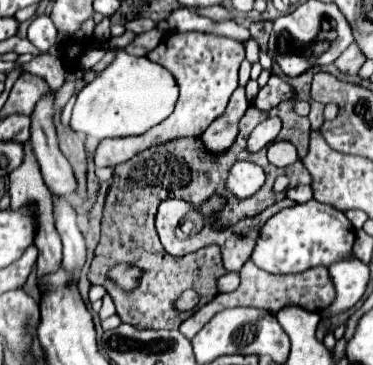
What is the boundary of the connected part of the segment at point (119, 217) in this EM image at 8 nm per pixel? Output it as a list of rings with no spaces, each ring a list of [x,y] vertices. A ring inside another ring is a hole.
[[[284,101],[278,107],[270,109],[268,113],[248,107],[246,115],[240,121],[240,133],[234,141],[234,145],[220,155],[212,155],[204,149],[204,145],[200,145],[200,139],[174,139],[170,143],[158,145],[158,147],[150,147],[138,155],[134,155],[130,161],[116,165],[114,169],[114,181],[108,189],[106,195],[106,205],[104,205],[104,217],[102,217],[102,237],[100,243],[96,247],[96,257],[90,265],[88,271],[88,279],[92,285],[102,285],[110,297],[114,297],[114,305],[116,305],[116,313],[122,319],[122,323],[128,323],[136,329],[178,329],[182,325],[182,321],[188,317],[186,313],[178,313],[174,311],[172,303],[174,299],[184,291],[184,289],[196,289],[200,293],[200,307],[206,305],[208,301],[212,301],[212,297],[216,295],[216,281],[226,273],[224,265],[222,265],[222,257],[220,257],[220,249],[218,245],[208,245],[202,247],[196,253],[184,255],[184,257],[170,257],[164,249],[162,243],[158,239],[158,233],[154,229],[154,213],[156,213],[156,205],[164,199],[170,197],[178,197],[184,199],[192,205],[202,205],[206,203],[212,195],[220,195],[224,197],[226,189],[226,173],[228,169],[242,159],[250,159],[254,163],[258,163],[260,167],[264,167],[266,171],[266,183],[262,185],[262,189],[248,197],[246,201],[238,201],[236,197],[226,199],[226,207],[222,207],[220,217],[216,221],[216,225],[222,227],[230,227],[234,223],[238,223],[240,219],[246,217],[254,217],[260,211],[264,211],[268,205],[276,203],[278,199],[282,199],[282,193],[274,193],[272,185],[274,179],[278,175],[286,175],[290,179],[290,185],[310,185],[310,173],[304,169],[302,161],[296,161],[294,165],[286,167],[286,169],[278,169],[274,165],[268,163],[266,159],[266,149],[258,151],[258,153],[248,153],[242,147],[242,141],[248,139],[250,131],[264,119],[268,117],[280,117],[282,119],[282,135],[278,135],[280,141],[292,141],[298,147],[298,155],[304,157],[308,153],[308,131],[310,131],[310,121],[308,117],[300,117],[294,111],[292,101]],[[120,261],[128,261],[132,265],[142,267],[144,275],[142,275],[142,283],[136,291],[126,293],[120,291],[112,281],[106,279],[106,273],[112,265],[120,263]]]

